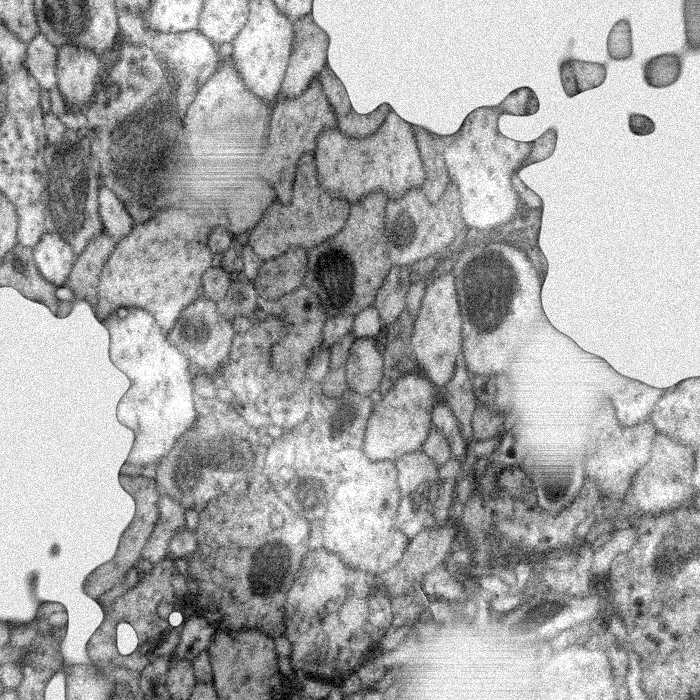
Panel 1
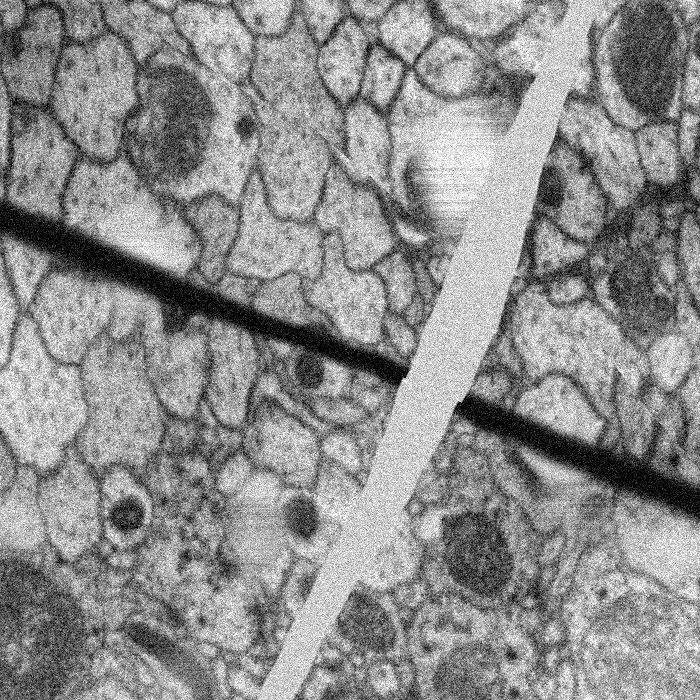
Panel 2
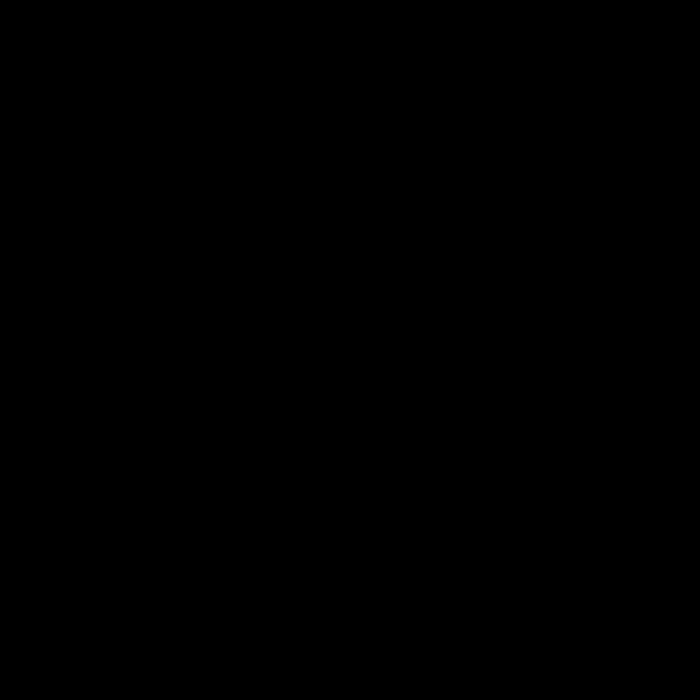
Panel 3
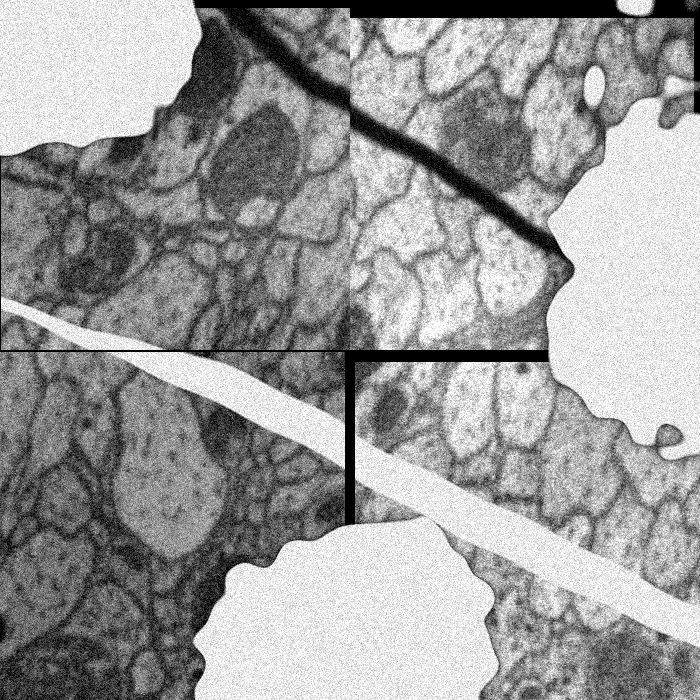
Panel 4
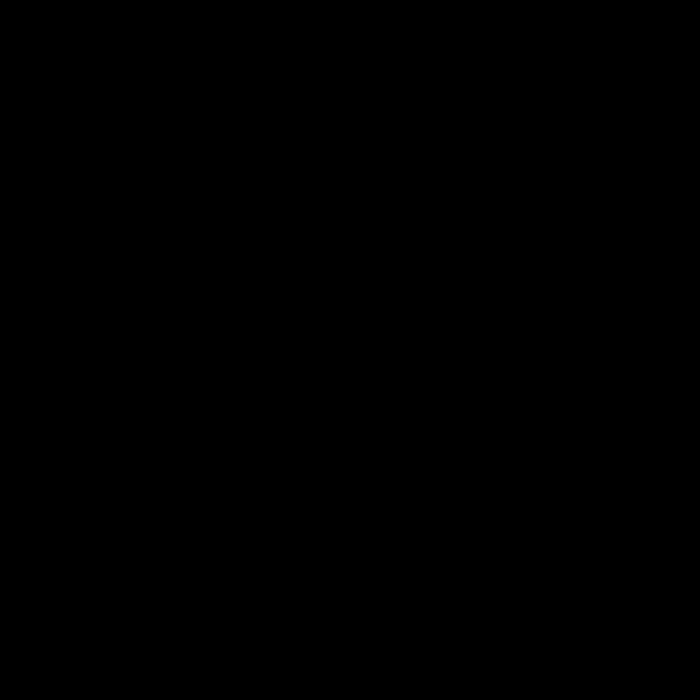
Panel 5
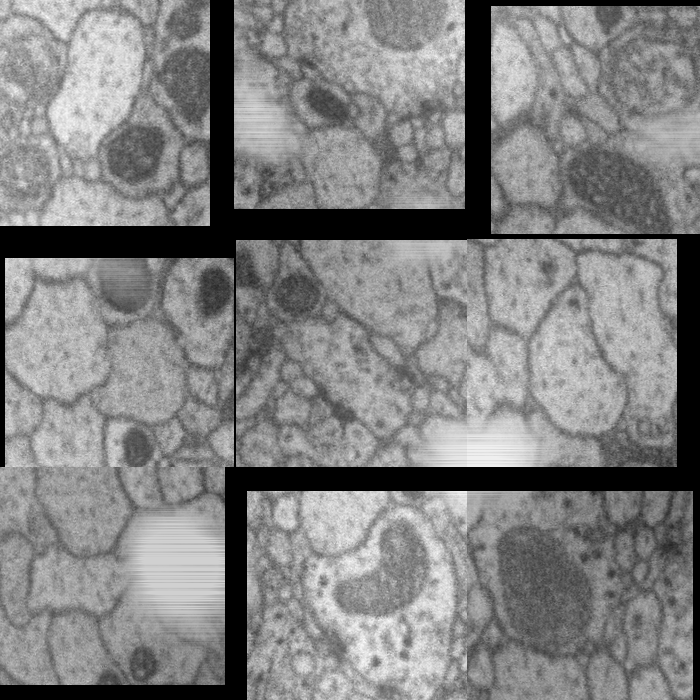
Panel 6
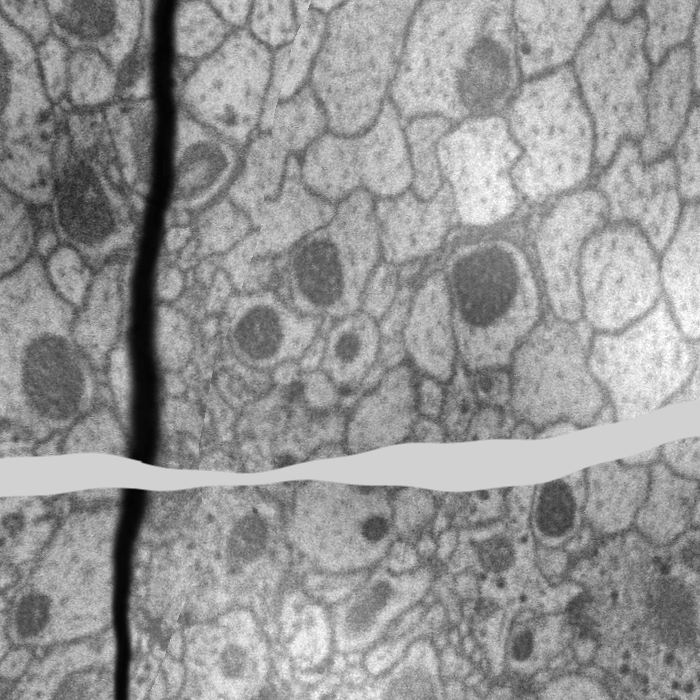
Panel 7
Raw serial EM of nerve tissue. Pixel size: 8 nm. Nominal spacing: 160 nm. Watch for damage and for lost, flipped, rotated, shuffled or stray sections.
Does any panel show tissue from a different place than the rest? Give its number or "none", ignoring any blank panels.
none

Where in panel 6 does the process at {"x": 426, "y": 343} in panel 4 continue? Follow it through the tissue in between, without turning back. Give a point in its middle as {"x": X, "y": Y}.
{"x": 23, "y": 652}

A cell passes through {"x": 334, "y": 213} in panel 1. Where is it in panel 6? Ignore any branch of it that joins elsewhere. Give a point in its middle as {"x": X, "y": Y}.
{"x": 151, "y": 657}

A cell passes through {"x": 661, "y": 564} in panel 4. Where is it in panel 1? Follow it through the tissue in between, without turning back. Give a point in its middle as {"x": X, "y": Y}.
{"x": 662, "y": 485}

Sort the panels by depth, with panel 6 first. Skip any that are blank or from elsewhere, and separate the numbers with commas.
6, 1, 7, 2, 4

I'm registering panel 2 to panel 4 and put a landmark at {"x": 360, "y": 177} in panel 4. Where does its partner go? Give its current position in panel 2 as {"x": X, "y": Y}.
{"x": 313, "y": 207}

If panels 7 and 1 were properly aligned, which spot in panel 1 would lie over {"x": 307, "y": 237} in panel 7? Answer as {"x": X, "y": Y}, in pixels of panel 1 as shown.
{"x": 321, "y": 261}

